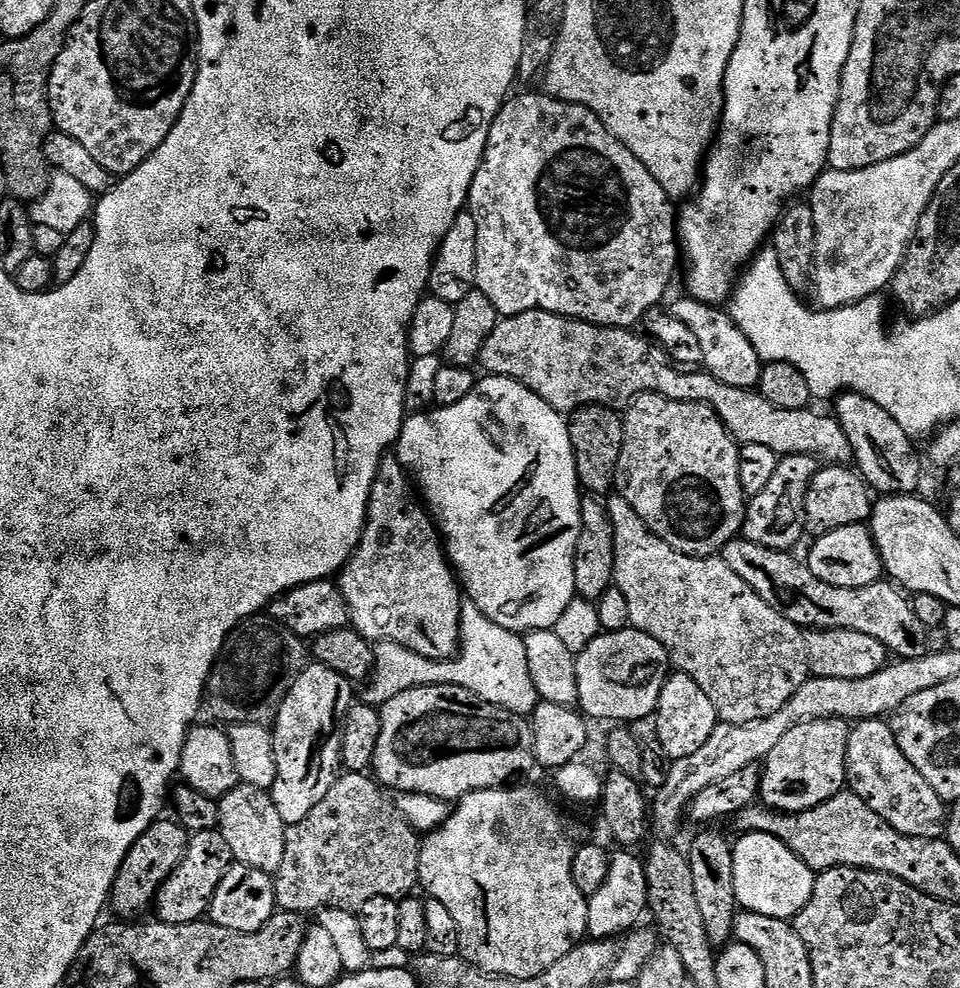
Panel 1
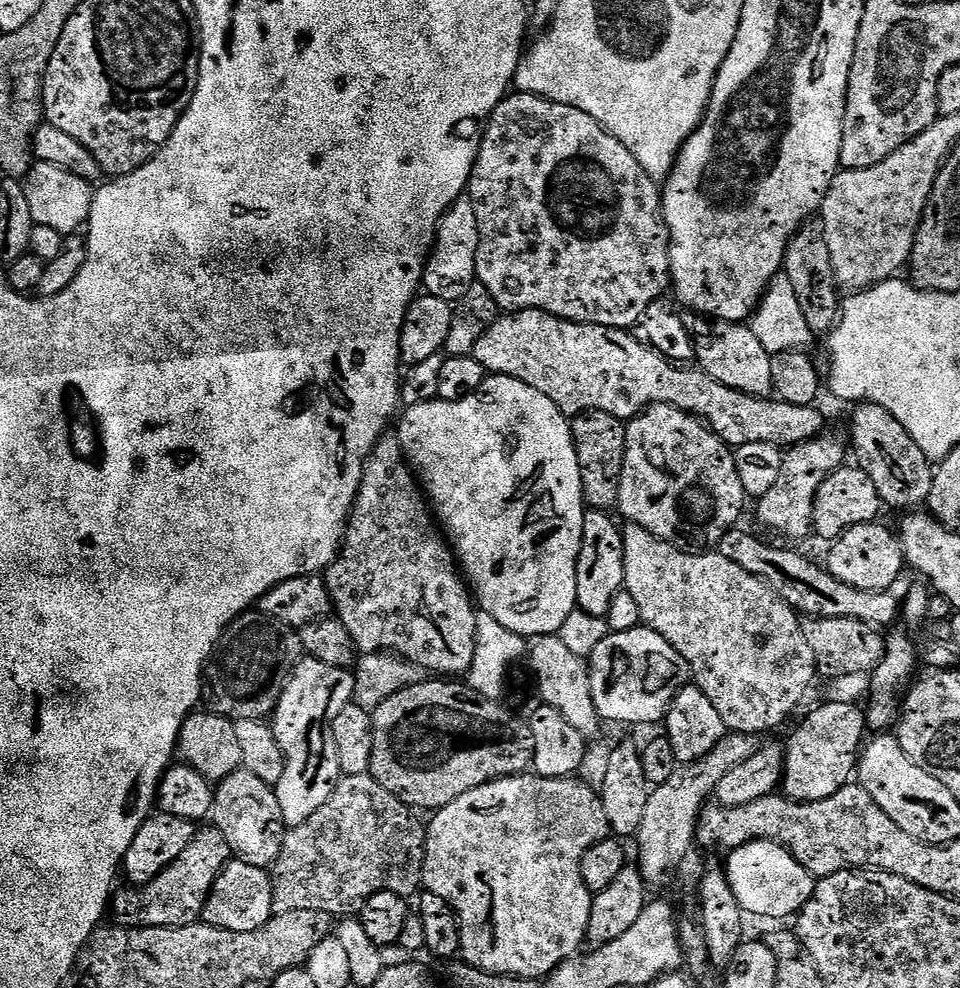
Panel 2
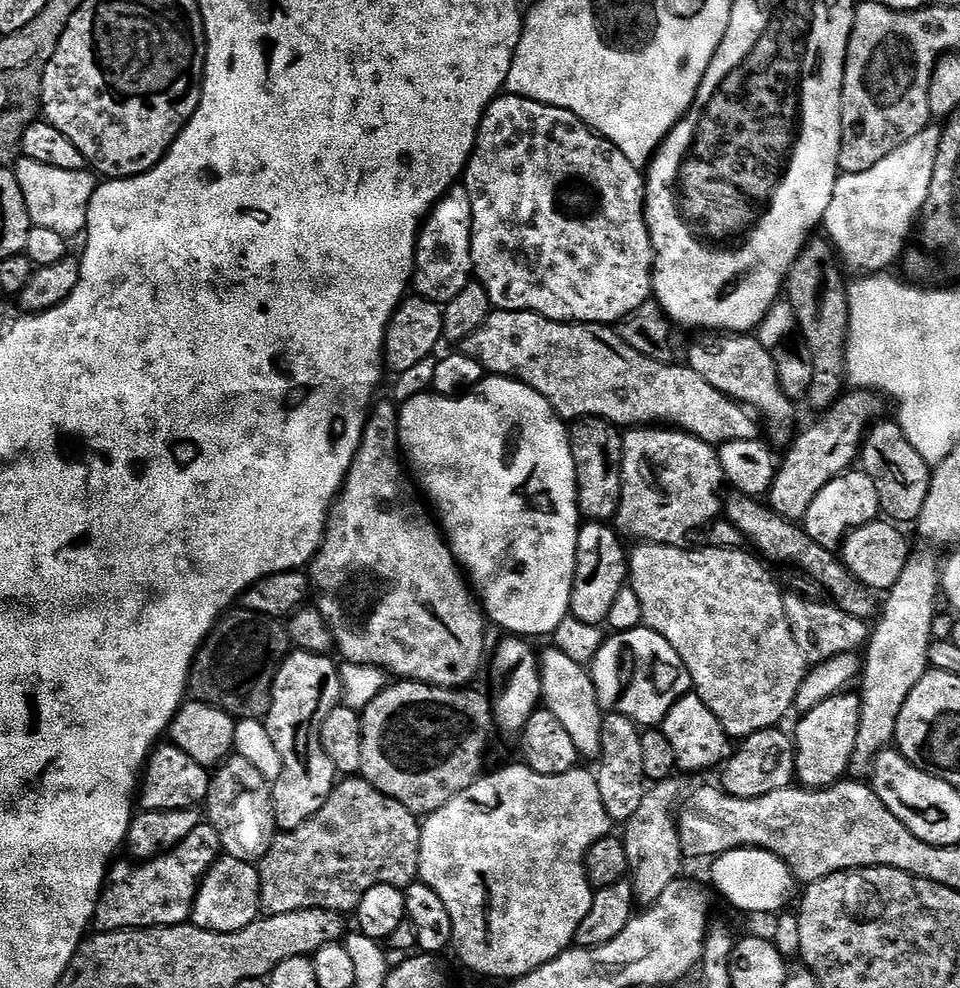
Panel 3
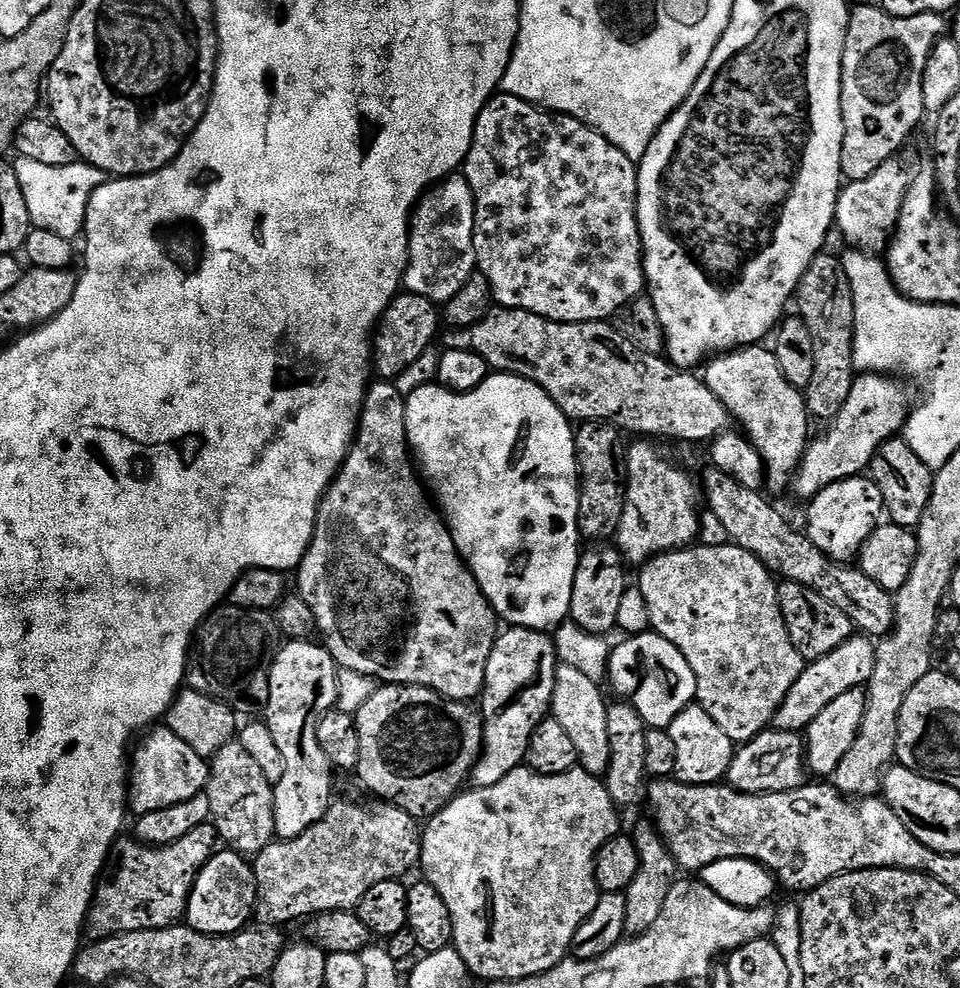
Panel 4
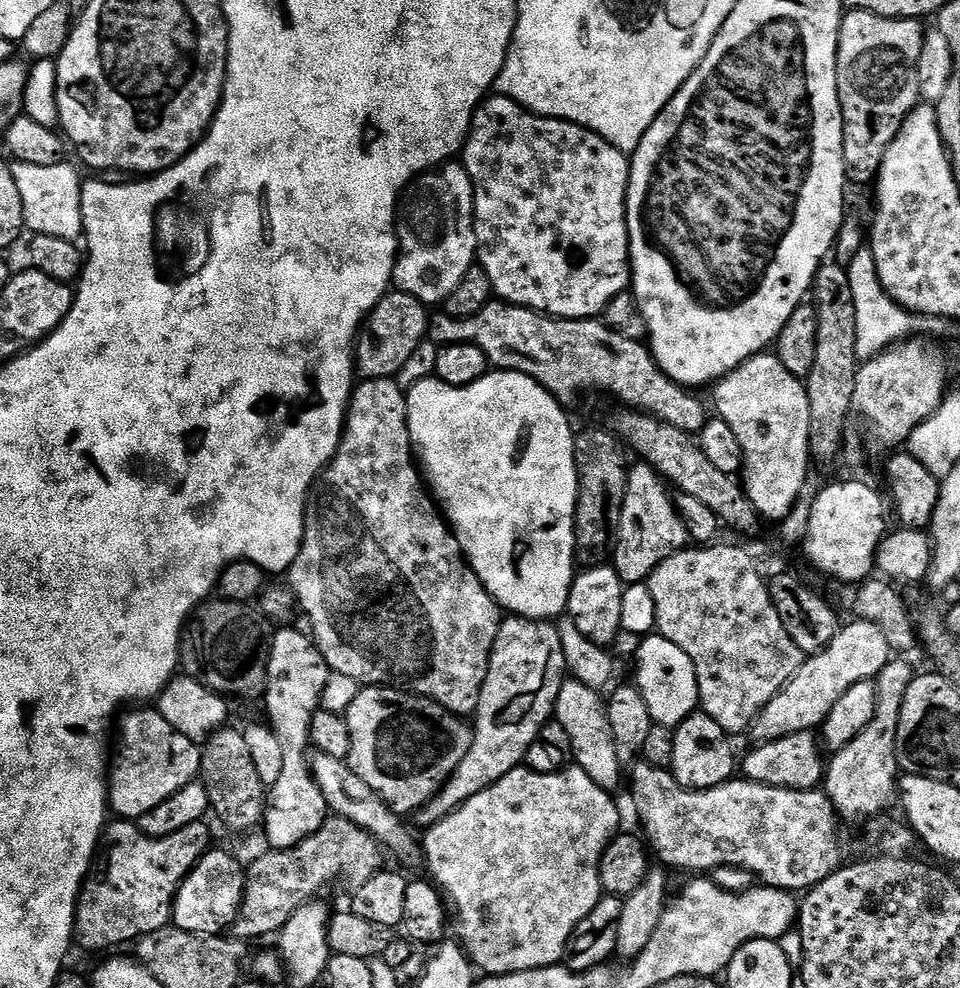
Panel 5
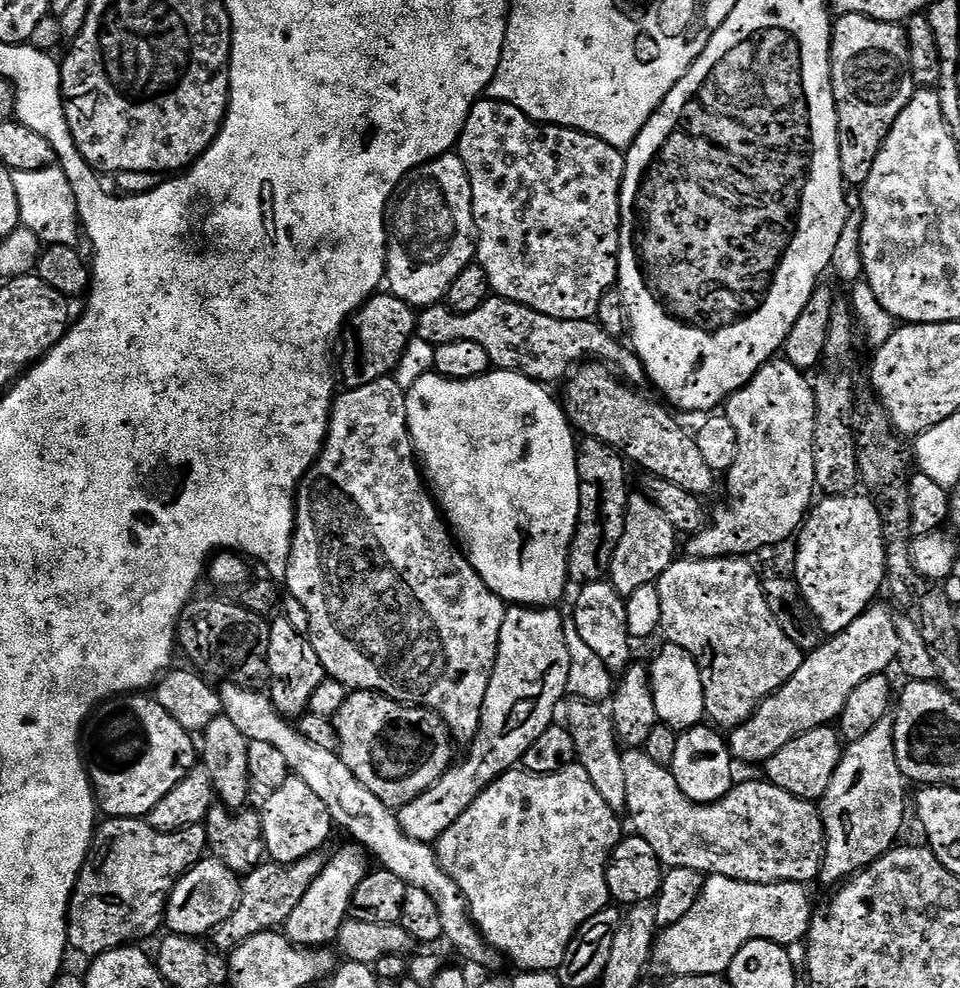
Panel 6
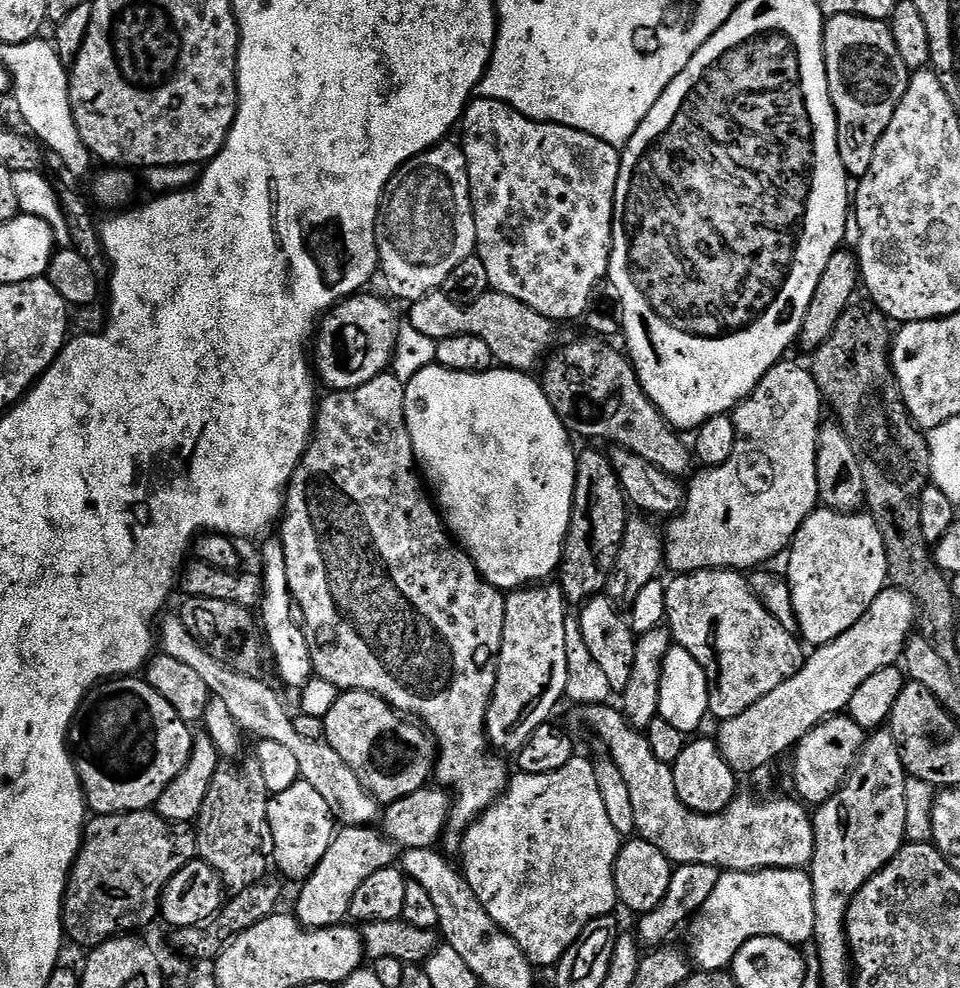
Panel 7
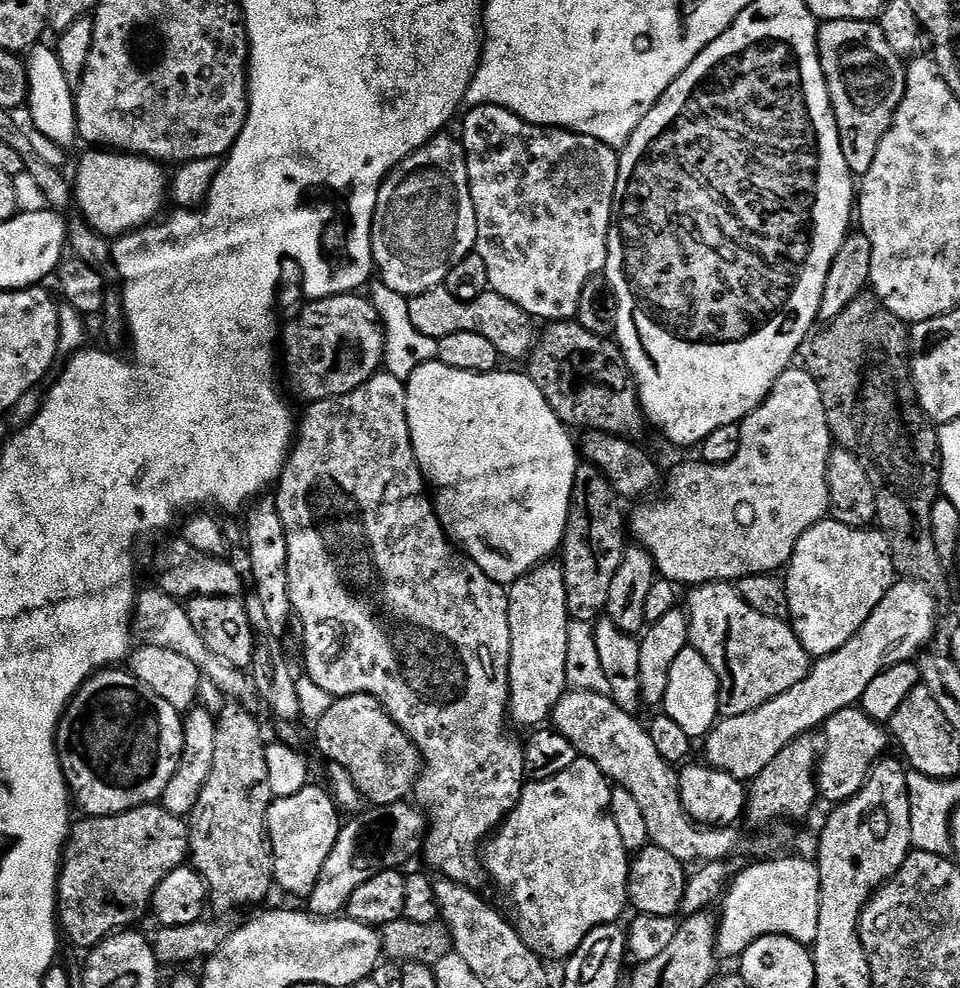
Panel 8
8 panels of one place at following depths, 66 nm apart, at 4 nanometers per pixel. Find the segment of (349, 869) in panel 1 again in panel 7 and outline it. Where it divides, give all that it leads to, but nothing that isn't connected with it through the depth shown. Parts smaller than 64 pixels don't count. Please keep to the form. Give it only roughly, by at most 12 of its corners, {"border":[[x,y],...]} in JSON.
{"border":[[265,878],[237,892],[205,924],[171,933],[188,960],[215,961],[238,934],[277,915]]}

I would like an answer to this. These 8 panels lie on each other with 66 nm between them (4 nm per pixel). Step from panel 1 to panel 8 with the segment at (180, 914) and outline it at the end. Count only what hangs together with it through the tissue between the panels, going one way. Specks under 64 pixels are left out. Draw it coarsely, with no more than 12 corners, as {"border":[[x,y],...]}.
{"border":[[159,803],[73,823],[58,924],[83,950],[189,859]]}

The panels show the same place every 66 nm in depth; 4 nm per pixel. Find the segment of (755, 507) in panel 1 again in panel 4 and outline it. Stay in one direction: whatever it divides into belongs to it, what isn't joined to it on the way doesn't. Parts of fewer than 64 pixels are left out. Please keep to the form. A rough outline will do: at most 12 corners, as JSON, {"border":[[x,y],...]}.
{"border":[[857,375],[804,449],[791,491],[811,502],[867,473],[908,421],[908,392]]}

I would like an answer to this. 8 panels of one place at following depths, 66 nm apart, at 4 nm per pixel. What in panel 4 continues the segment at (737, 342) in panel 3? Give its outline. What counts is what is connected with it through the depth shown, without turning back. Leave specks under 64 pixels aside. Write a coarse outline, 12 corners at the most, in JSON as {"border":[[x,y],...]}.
{"border":[[775,351],[713,355],[704,384],[787,489],[810,443]]}

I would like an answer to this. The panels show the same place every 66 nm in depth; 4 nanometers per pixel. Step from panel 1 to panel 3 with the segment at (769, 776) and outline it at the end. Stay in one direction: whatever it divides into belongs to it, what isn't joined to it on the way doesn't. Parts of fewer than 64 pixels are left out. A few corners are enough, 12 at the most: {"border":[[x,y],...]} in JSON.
{"border":[[845,690],[799,717],[796,780],[849,775],[860,697]]}

